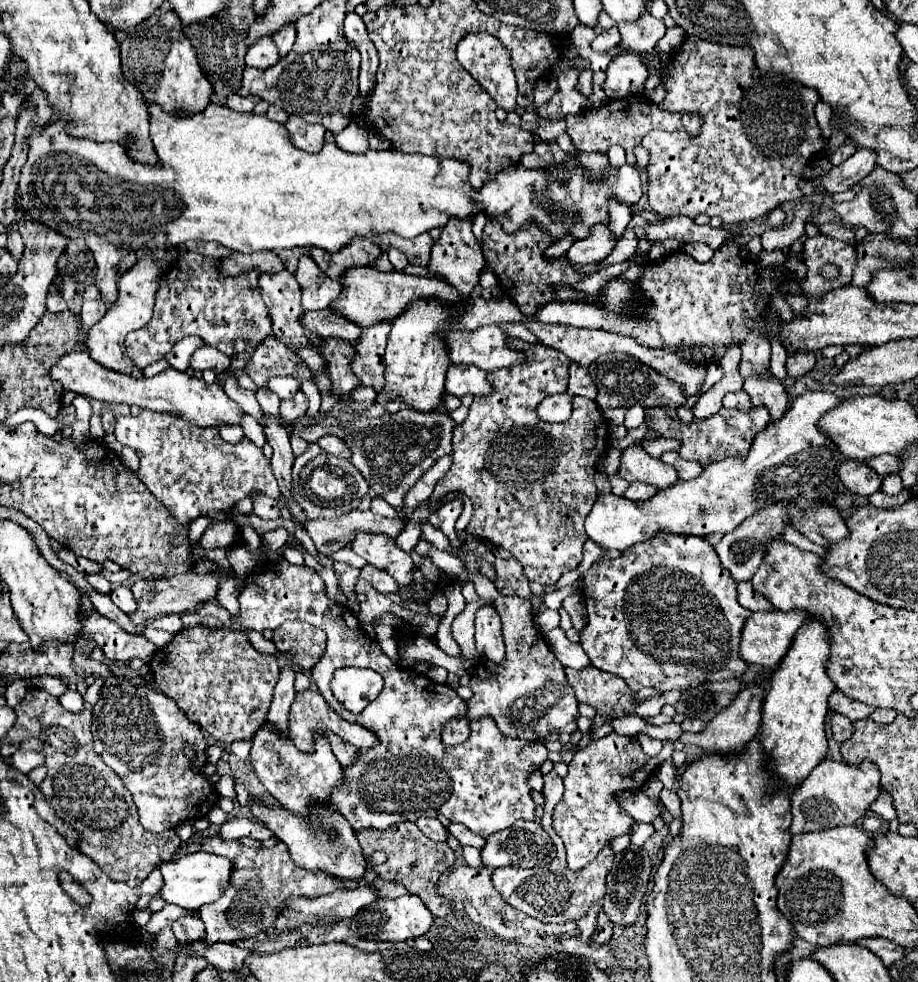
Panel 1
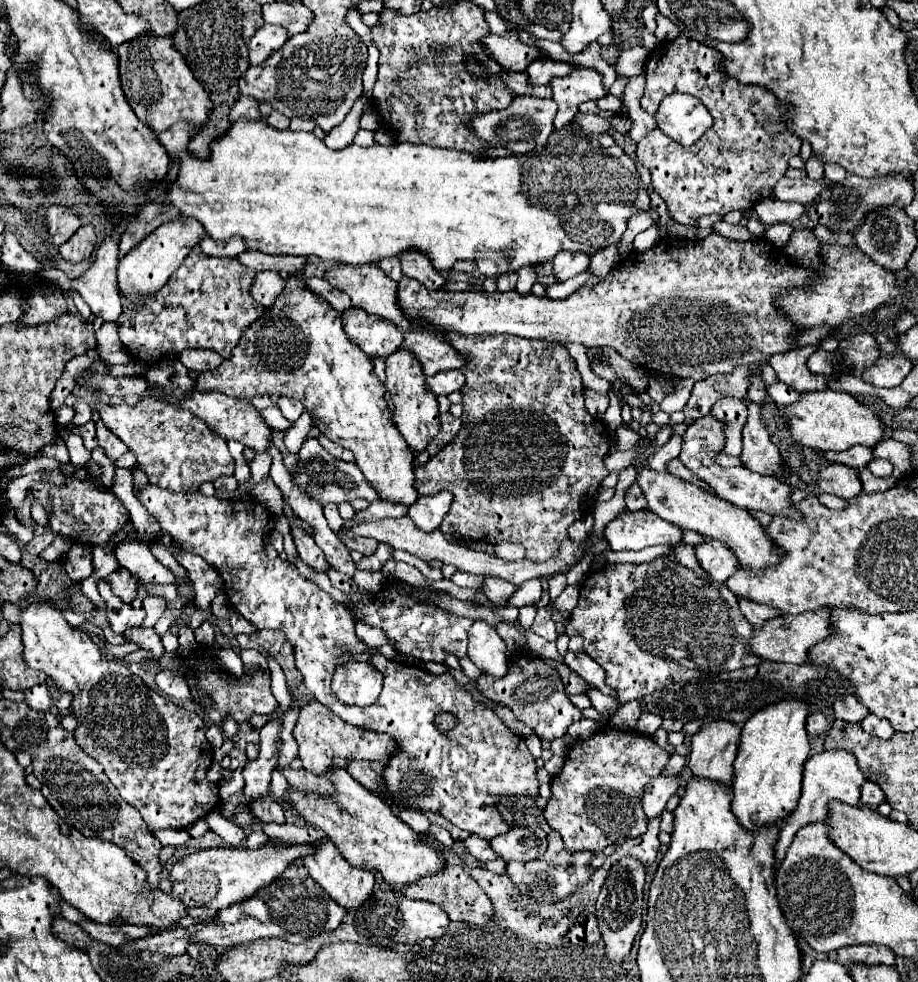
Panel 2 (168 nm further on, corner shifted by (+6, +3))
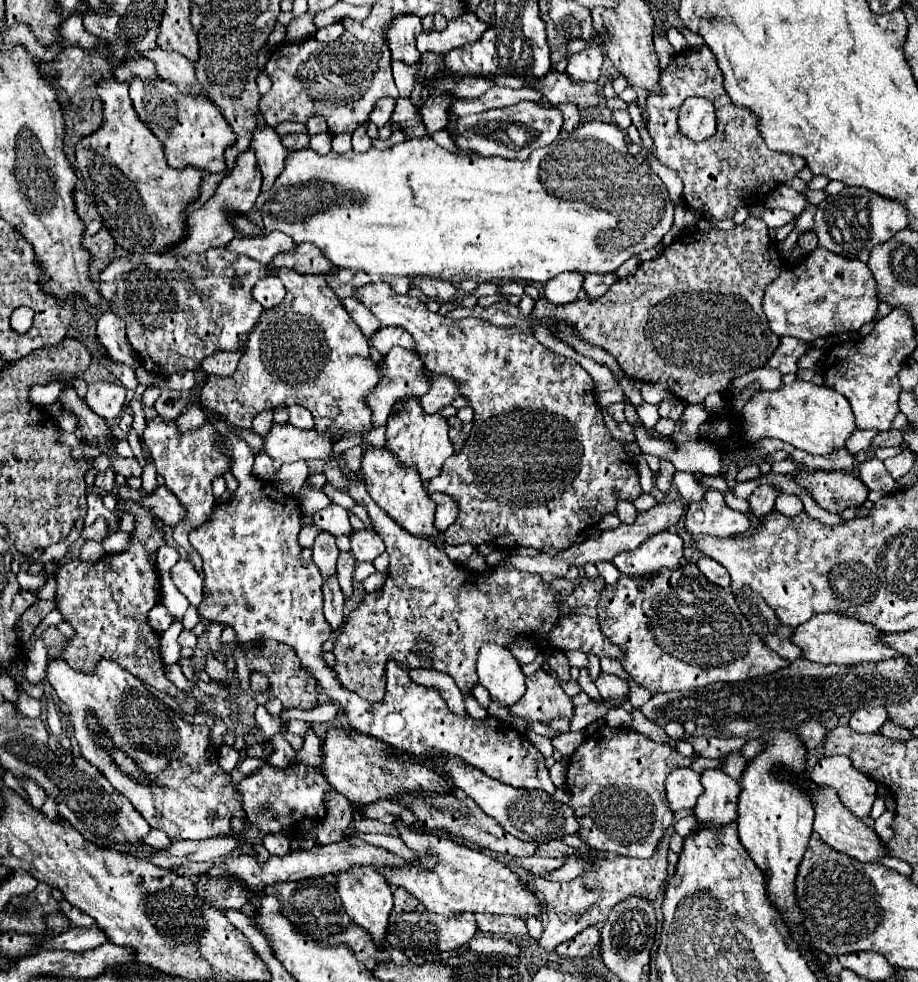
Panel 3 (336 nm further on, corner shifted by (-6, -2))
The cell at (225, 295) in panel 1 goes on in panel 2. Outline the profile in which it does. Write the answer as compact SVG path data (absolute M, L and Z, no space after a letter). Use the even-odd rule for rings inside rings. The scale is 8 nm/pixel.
M194 246L174 276L146 306L134 308L122 300L124 312L118 318L122 344L132 358L148 364L166 354L180 354L184 348L210 348L222 358L230 356L242 332L264 312L264 306L250 296L254 274L256 270L238 264L236 258L212 258Z

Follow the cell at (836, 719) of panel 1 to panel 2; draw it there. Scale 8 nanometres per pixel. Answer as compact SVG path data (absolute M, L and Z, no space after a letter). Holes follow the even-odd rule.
M810 714L806 720L806 730L810 736L820 736L828 730L830 720L824 714Z

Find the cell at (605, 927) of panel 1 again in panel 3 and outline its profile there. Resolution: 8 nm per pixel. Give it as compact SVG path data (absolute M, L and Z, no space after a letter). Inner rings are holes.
M592 925L590 929L584 929L578 937L572 937L570 941L564 941L562 945L558 945L554 951L558 955L568 955L568 957L584 957L598 943L600 943L600 931L596 925Z

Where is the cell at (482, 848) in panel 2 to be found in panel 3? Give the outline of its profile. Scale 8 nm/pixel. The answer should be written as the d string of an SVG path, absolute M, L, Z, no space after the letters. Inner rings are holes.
M506 855L506 861L510 863L510 865L516 865L516 867L520 867L520 869L526 869L526 871L530 871L530 873L534 873L534 875L544 875L544 873L552 873L552 871L556 871L556 869L560 869L564 863L566 863L566 859L544 859L544 857L528 857L528 859L516 859L516 857L512 857L512 855Z

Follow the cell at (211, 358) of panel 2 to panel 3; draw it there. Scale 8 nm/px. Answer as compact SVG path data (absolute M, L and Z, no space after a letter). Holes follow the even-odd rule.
M244 345L240 349L240 353L214 353L210 357L206 357L202 361L202 367L208 375L218 375L218 377L228 377L230 373L234 373L240 357L244 353Z

